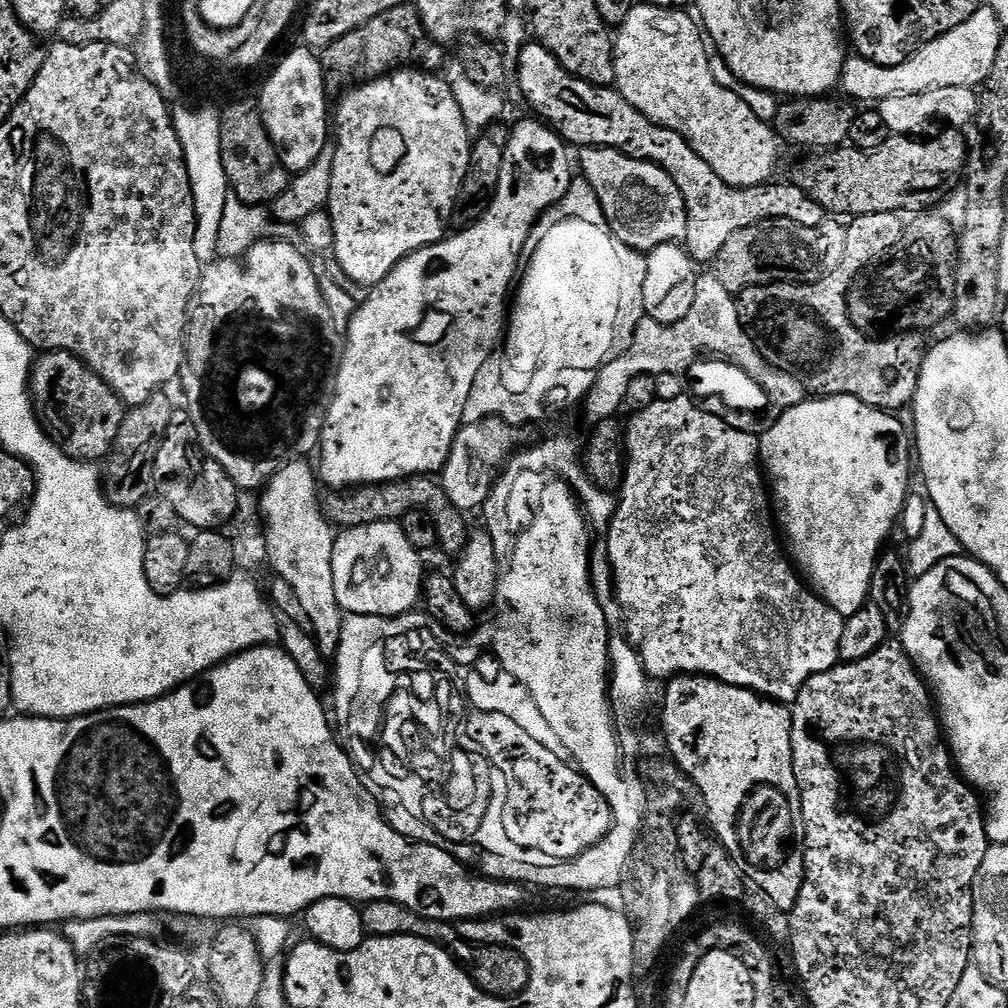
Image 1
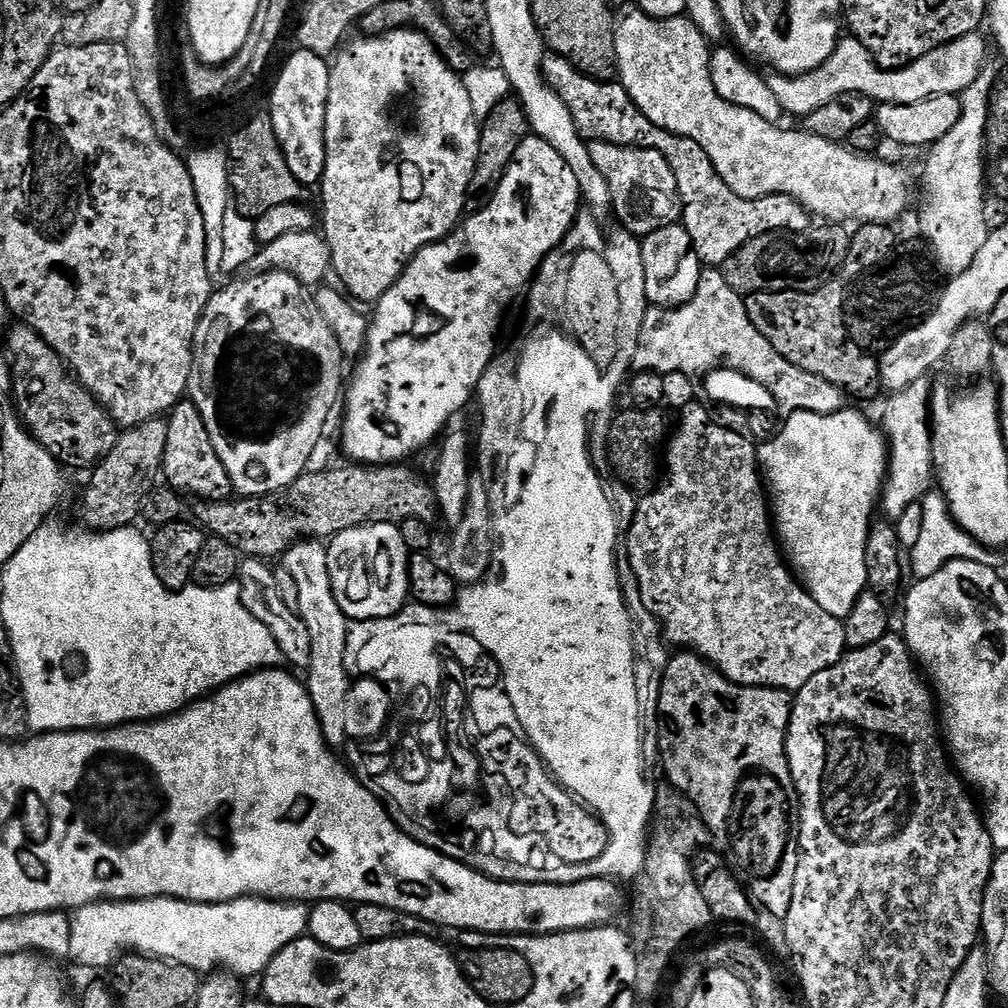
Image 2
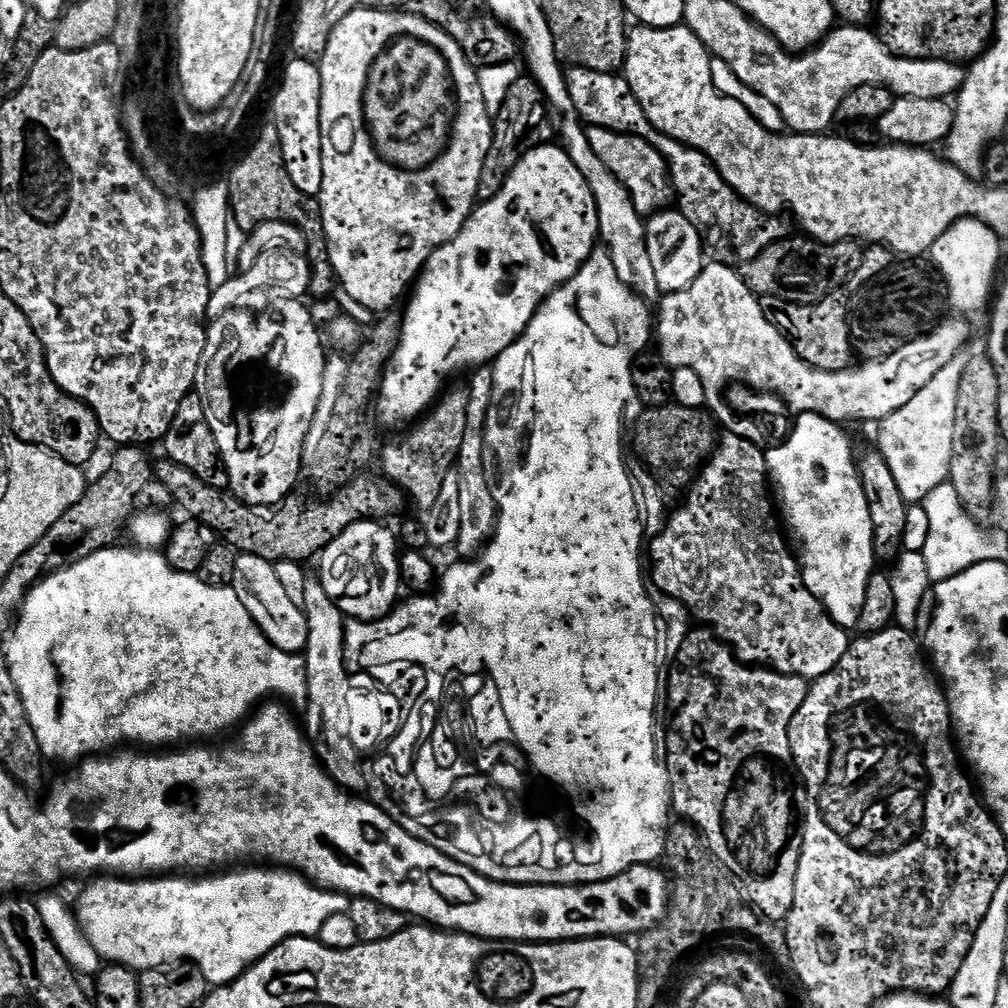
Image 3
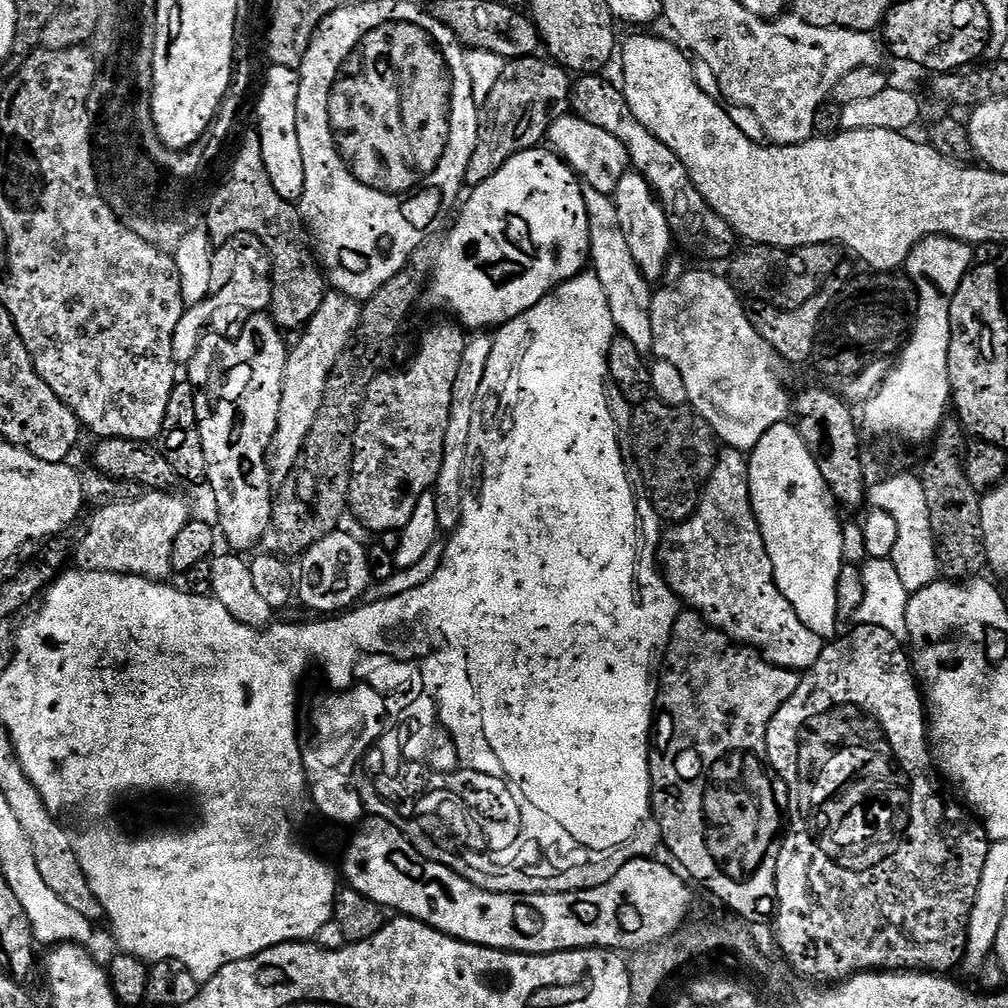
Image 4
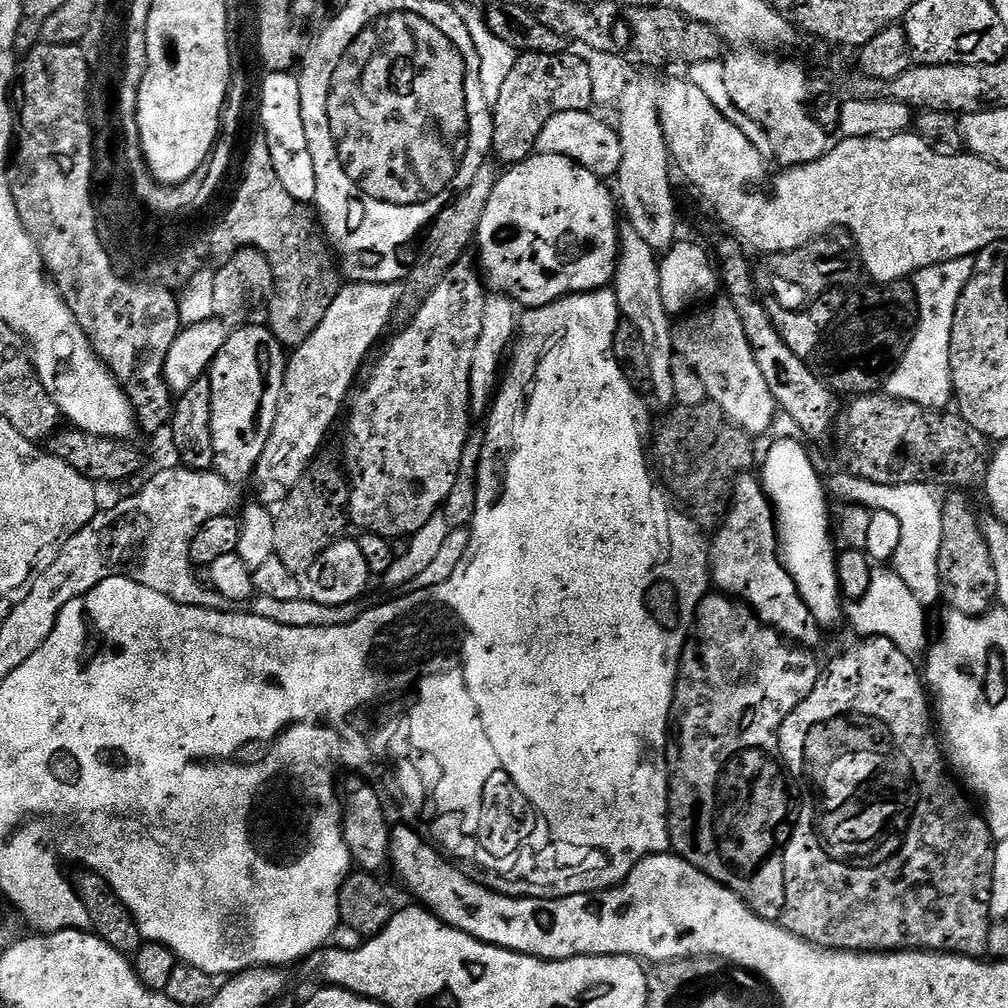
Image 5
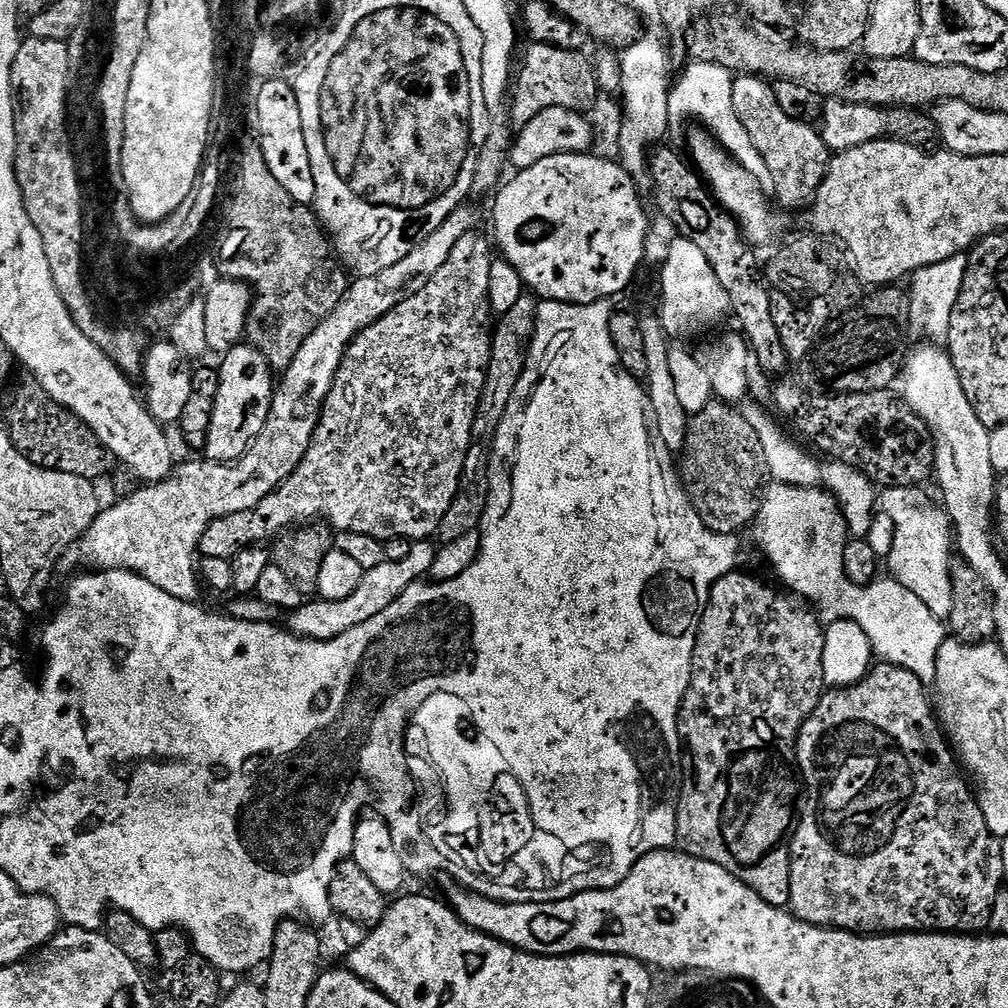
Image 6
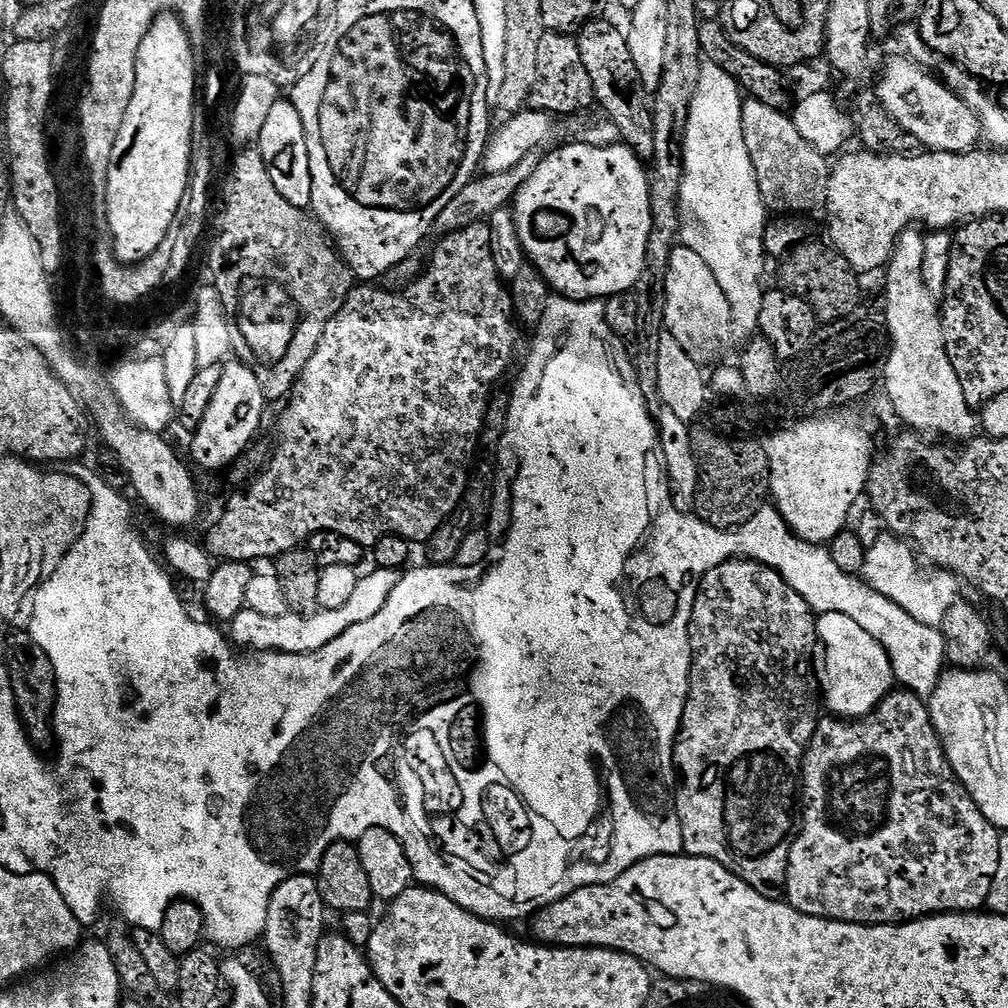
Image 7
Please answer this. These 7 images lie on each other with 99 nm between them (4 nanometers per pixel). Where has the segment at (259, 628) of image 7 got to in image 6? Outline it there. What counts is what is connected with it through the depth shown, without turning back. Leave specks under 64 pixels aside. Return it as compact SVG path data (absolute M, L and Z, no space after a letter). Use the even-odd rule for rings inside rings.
M431 539L417 540L413 543L410 554L402 561L385 560L380 566L365 571L358 588L348 598L342 601L309 599L289 615L292 617L286 623L287 631L305 640L329 640L366 622L366 618L374 618L374 614L386 610L386 606L397 600L411 584L423 581L431 573L436 549L437 545Z

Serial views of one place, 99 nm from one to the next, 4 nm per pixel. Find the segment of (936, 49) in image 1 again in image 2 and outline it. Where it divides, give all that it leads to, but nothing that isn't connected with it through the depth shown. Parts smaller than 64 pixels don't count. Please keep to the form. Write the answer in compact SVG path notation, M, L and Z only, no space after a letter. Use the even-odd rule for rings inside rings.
M980 34L963 36L952 40L946 46L938 46L938 50L930 50L913 64L905 68L880 68L874 58L855 38L841 39L834 54L822 66L813 72L801 76L781 76L772 74L767 77L767 84L778 98L781 109L797 118L809 116L814 110L826 106L830 102L847 97L849 94L868 96L877 105L881 104L913 104L922 102L931 96L955 96L961 94L985 71L984 55L988 48Z

